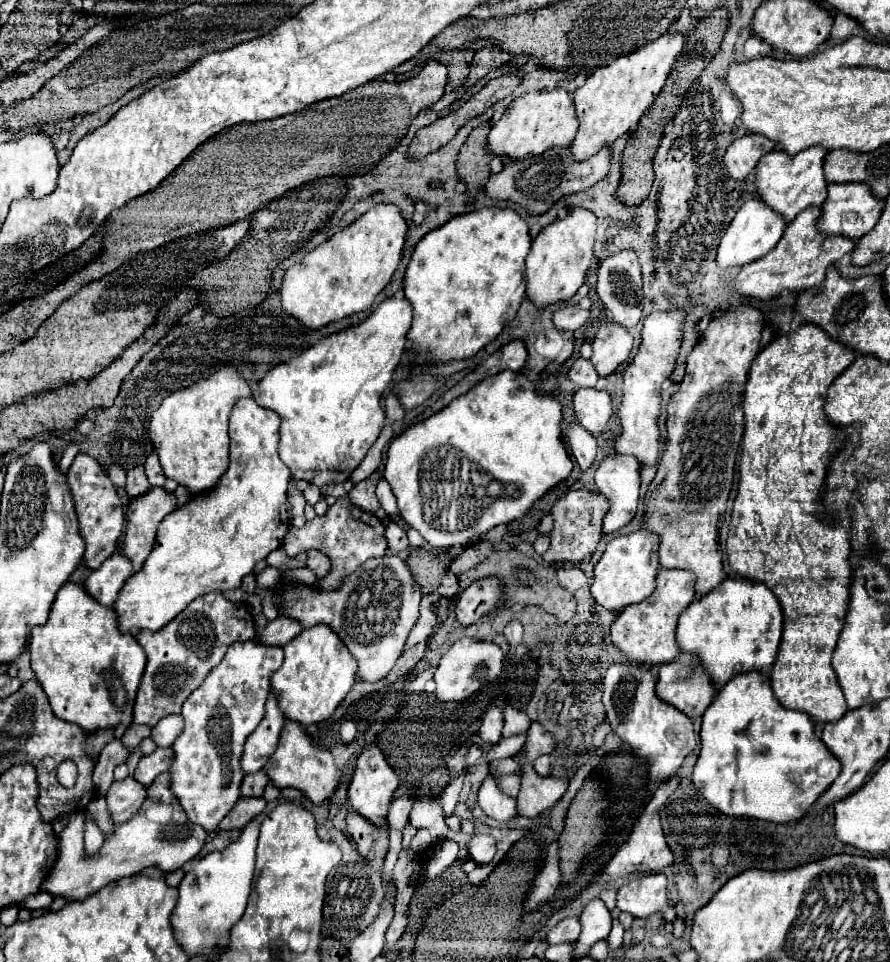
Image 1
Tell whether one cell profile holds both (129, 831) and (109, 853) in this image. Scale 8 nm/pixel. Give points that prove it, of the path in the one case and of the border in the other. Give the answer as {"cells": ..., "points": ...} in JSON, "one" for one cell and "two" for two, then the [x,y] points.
{"cells":"one","points":[[117,840]]}

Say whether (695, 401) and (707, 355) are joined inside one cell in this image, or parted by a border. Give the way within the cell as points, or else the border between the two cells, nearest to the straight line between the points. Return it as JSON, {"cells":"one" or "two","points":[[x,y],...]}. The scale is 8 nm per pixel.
{"cells":"one","points":[[700,368]]}

